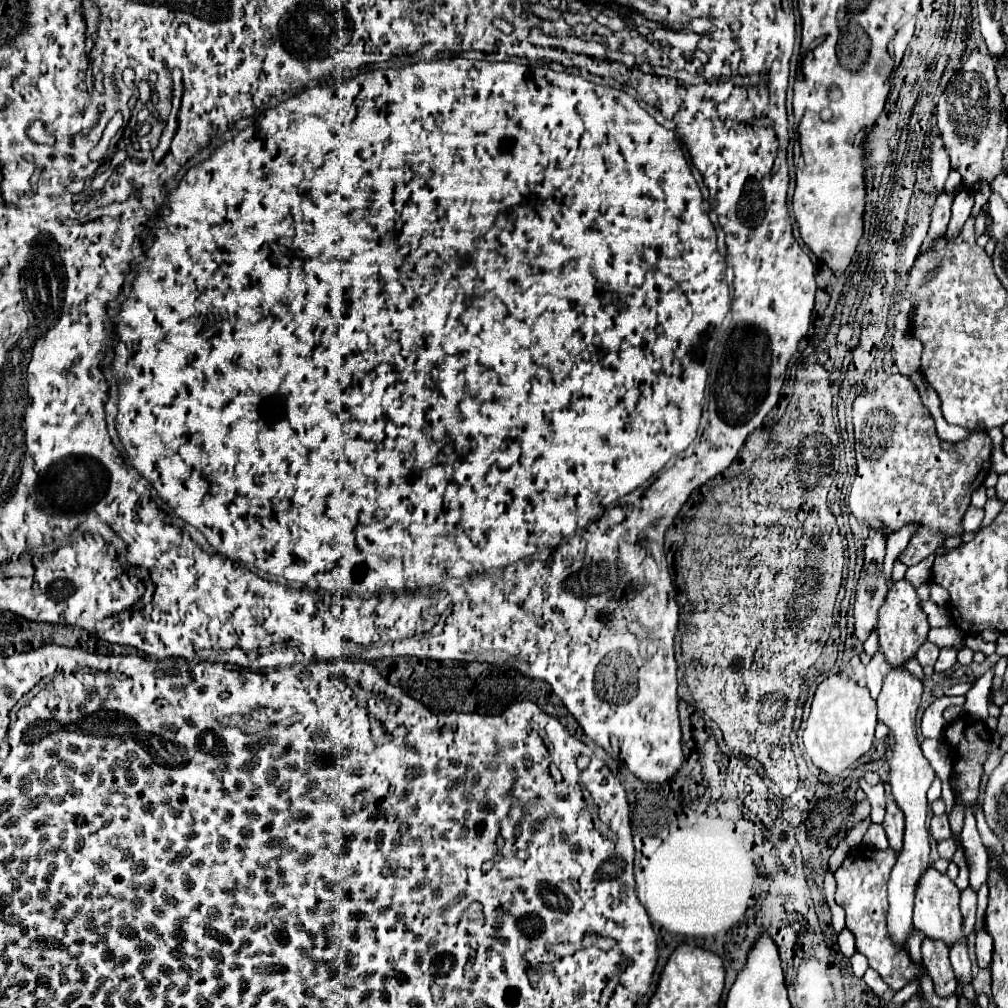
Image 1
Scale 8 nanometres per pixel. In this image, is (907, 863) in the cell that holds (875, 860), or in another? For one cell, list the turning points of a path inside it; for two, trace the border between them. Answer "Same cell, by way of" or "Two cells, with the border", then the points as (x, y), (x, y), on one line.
Two cells, with the border (897, 852), (897, 861), (890, 873), (887, 884), (888, 908), (886, 923), (887, 934), (889, 934), (892, 942)

